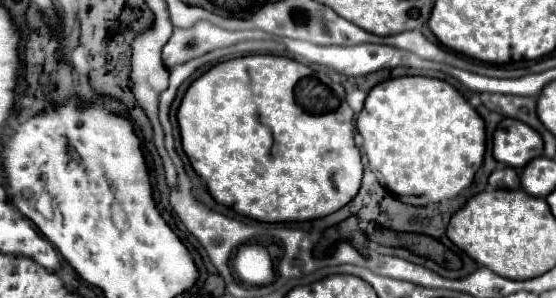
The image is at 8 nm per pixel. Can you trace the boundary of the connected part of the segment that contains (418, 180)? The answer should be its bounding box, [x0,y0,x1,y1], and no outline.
[356,76,486,206]

